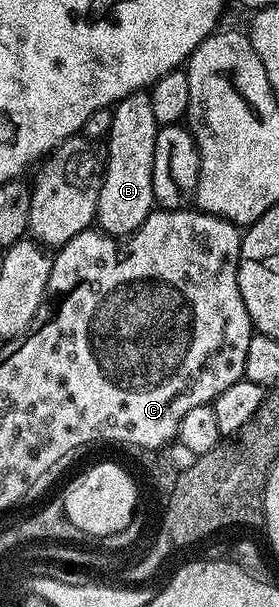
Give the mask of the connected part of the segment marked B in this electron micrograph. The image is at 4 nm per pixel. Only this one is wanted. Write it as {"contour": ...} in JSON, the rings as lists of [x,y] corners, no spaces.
{"contour":[[[149,92],[130,93],[113,106],[110,131],[104,141],[102,186],[94,211],[94,220],[101,232],[123,238],[134,233],[155,208],[152,159],[159,128],[158,120],[152,115]]]}

